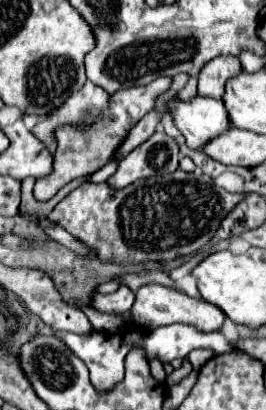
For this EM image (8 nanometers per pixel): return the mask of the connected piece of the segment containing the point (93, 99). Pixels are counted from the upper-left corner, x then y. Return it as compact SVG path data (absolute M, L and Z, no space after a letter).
M86 81L86 85L68 97L68 101L56 109L56 113L50 115L48 121L40 123L38 127L32 129L32 133L44 141L46 149L50 153L56 151L56 139L54 139L54 129L64 125L64 123L76 123L76 125L86 125L92 123L96 117L102 115L102 111L108 107L108 93L94 85L92 81Z

